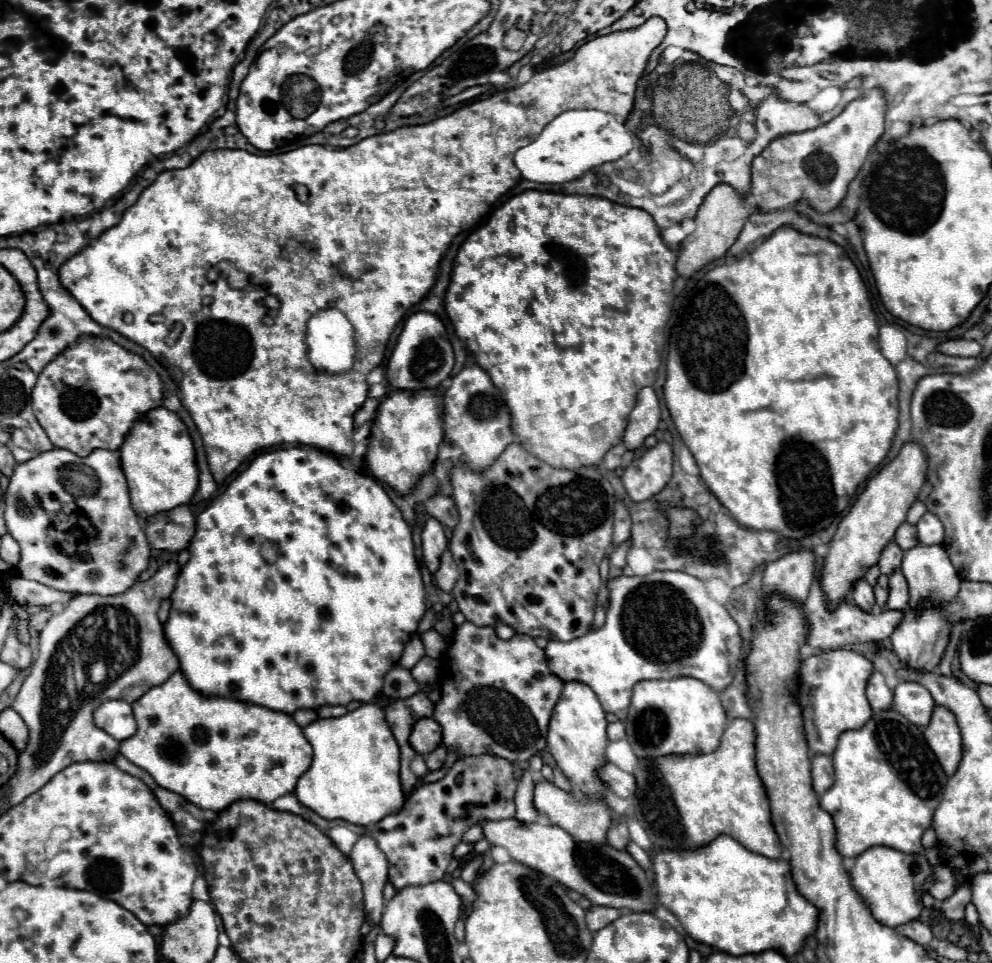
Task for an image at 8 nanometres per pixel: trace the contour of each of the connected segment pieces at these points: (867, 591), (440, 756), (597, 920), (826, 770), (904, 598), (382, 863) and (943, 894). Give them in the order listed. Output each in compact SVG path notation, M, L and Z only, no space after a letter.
M860 578L860 580L856 580L856 582L852 584L852 592L850 592L850 596L852 596L854 604L860 606L860 608L866 610L866 612L872 612L872 610L876 608L872 586L870 586L864 578Z
M440 744L436 750L432 750L430 754L426 754L424 758L426 758L428 770L438 770L444 764L444 760L446 760L446 746Z
M590 906L586 910L586 924L592 932L598 932L600 928L608 926L612 920L616 920L620 916L618 908L610 908L610 906Z
M816 754L812 758L812 782L814 782L814 790L818 794L824 794L834 780L834 772L832 772L832 758L824 756L824 754Z
M900 570L890 574L890 594L888 594L888 604L886 608L890 610L906 610L908 608L908 584L904 580L904 574Z
M360 836L352 850L352 866L364 886L364 912L372 926L380 924L384 910L382 888L388 882L388 862L370 836Z
M940 864L934 868L934 884L930 886L930 894L942 902L946 898L950 898L956 890L956 882L954 882L954 874L946 864Z

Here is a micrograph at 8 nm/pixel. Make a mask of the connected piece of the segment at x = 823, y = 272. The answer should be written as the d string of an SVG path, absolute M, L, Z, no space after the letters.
M784 224L784 228L772 232L748 254L722 266L714 266L696 282L694 294L680 310L678 322L670 334L664 400L682 440L696 458L702 480L734 520L746 528L776 530L784 538L802 538L830 526L830 522L850 504L856 488L864 484L886 458L898 428L898 376L895 367L880 352L876 316L860 272L848 258L846 250L832 240L808 236Z

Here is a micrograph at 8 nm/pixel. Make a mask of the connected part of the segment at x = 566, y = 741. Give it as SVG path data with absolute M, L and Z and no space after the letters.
M578 680L564 682L564 690L552 710L546 742L558 768L572 780L574 788L586 796L598 796L600 790L604 790L604 784L598 778L598 768L606 762L606 724L606 712L602 710L592 688L580 684Z

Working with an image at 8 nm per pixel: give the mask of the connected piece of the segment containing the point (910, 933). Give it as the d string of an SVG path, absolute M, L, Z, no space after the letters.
M912 920L912 922L908 922L908 924L902 924L902 926L900 926L900 932L902 932L904 936L912 938L914 942L922 944L922 946L928 946L928 944L932 942L932 938L934 938L930 926L924 924L924 922L920 922L920 920Z

